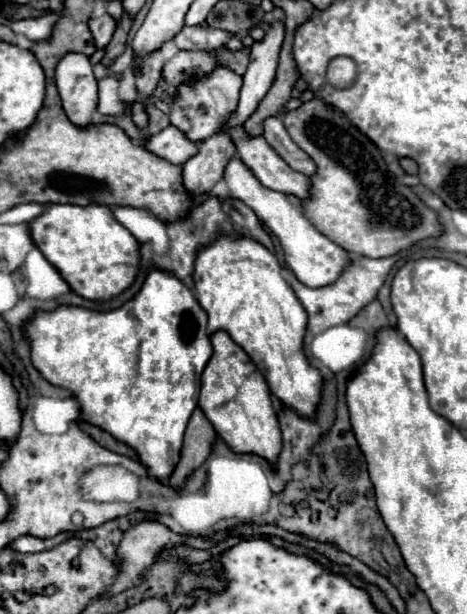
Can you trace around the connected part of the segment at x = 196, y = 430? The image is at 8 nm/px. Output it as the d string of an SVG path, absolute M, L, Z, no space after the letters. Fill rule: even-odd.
M195 408L195 412L191 414L191 420L187 424L187 430L185 430L183 450L181 450L179 462L177 462L175 470L171 472L171 476L169 476L171 486L175 486L175 488L183 486L185 478L195 468L199 468L205 462L205 458L211 454L211 446L213 446L215 438L217 438L215 428L205 418L201 408Z

